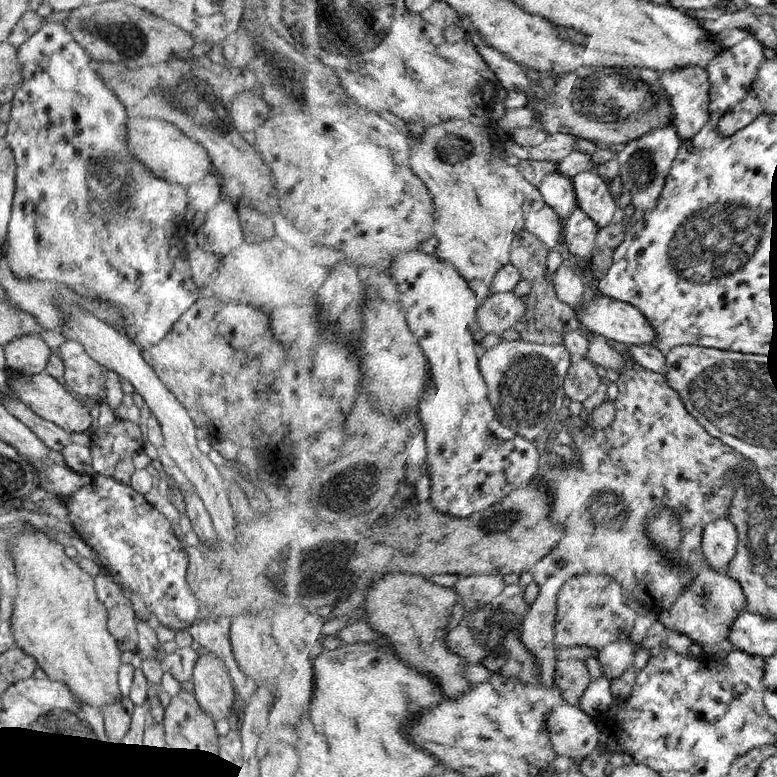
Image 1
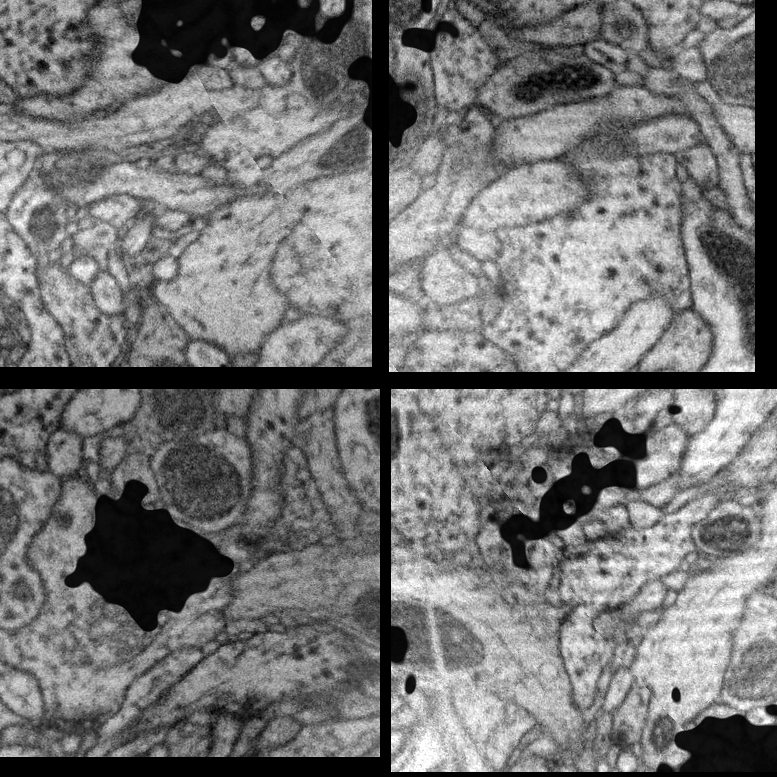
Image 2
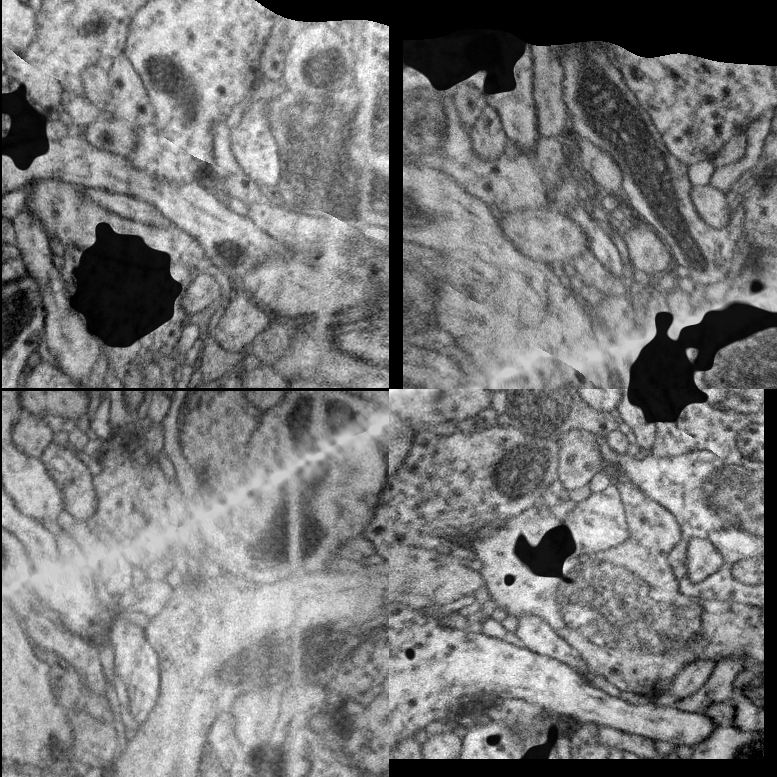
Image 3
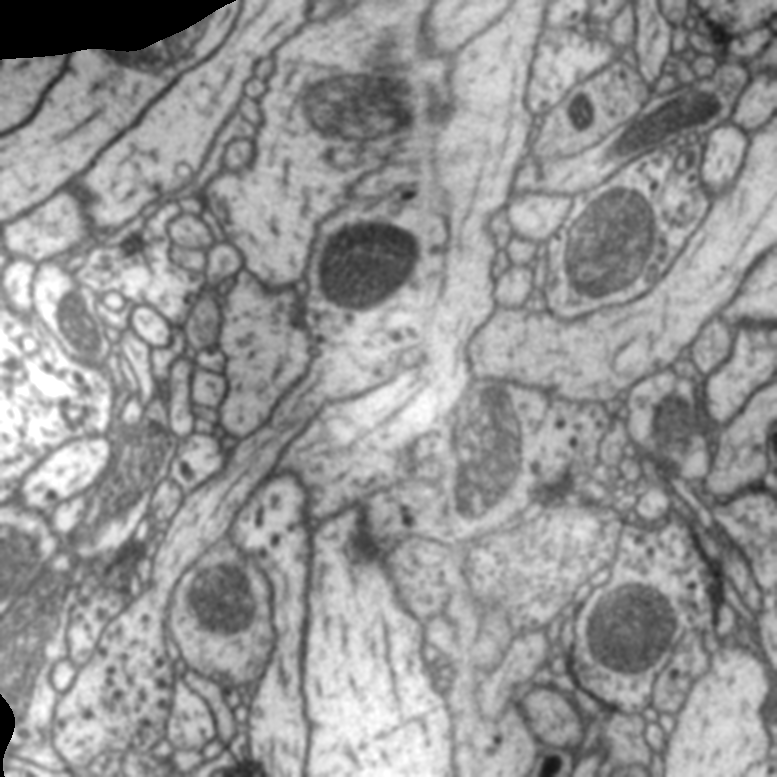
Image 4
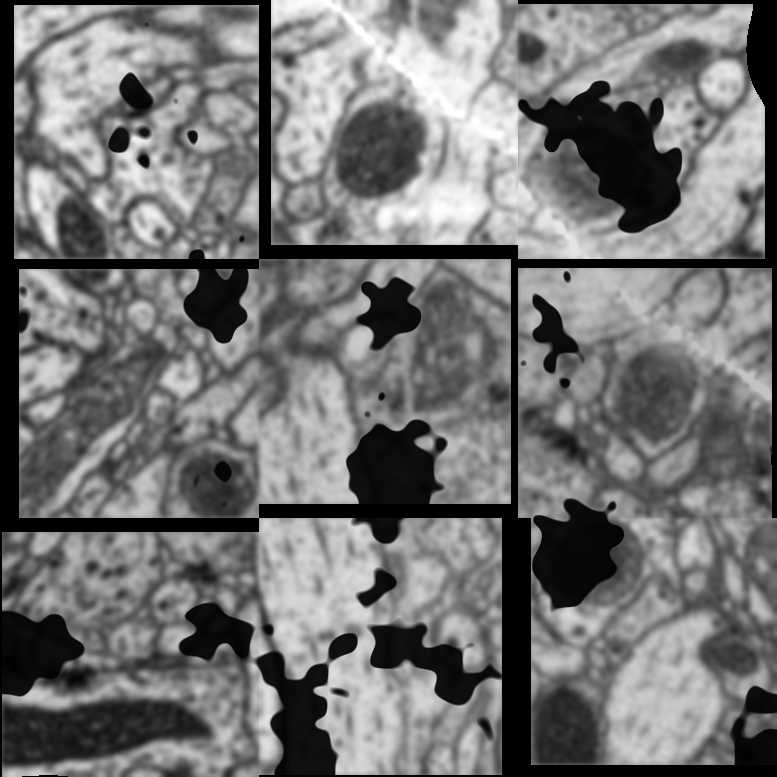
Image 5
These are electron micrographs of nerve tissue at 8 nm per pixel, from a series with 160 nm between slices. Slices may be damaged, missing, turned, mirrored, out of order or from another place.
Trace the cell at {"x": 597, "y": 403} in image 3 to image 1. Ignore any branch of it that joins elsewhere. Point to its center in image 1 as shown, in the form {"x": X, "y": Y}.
{"x": 614, "y": 320}

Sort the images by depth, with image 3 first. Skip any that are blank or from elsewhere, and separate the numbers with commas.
3, 2, 1, 4, 5

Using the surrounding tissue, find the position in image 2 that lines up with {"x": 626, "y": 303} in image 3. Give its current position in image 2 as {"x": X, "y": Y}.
{"x": 138, "y": 252}

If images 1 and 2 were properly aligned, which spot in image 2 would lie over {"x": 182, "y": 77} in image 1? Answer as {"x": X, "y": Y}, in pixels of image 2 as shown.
{"x": 483, "y": 130}

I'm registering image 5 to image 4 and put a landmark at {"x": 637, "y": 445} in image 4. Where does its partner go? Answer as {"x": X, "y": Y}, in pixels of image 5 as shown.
{"x": 614, "y": 404}

